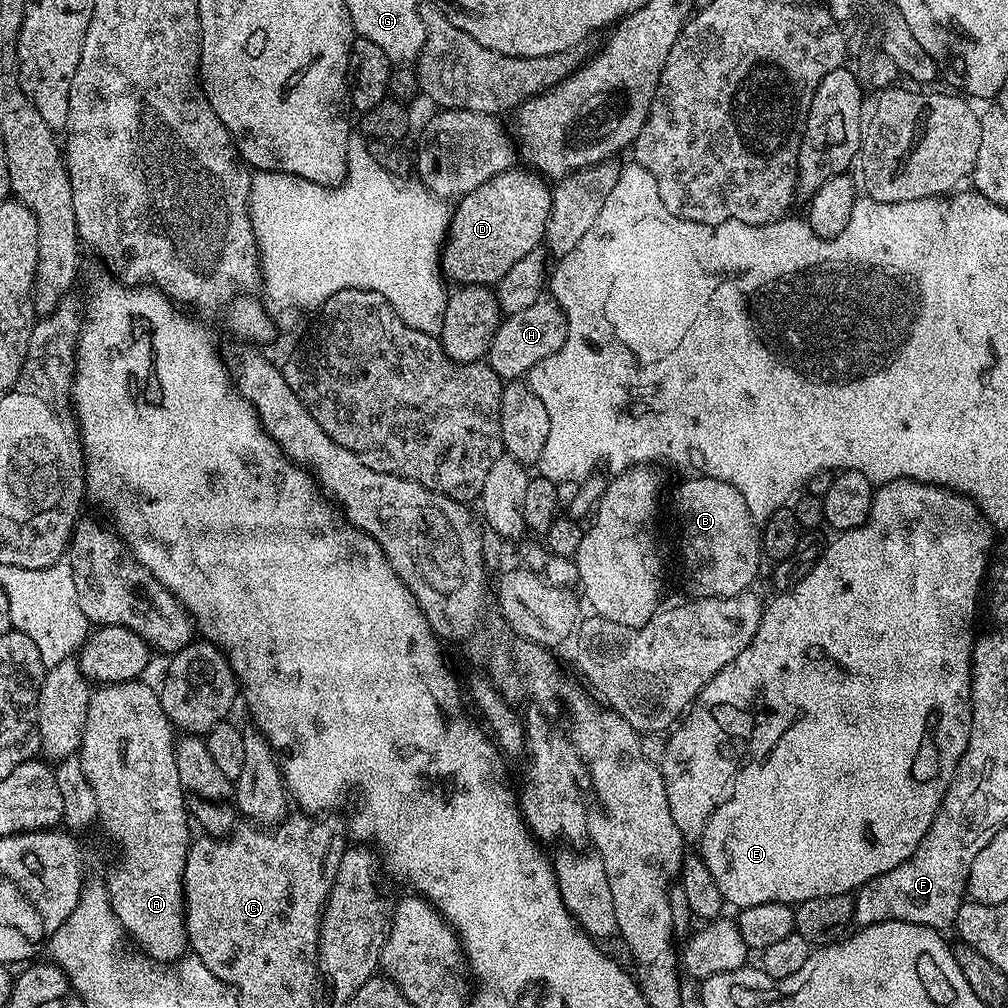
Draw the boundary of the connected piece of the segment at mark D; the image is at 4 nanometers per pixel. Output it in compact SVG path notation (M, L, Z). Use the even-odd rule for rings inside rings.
M513 166L504 172L499 172L494 178L482 182L482 186L470 190L455 201L450 229L454 234L454 244L445 243L442 249L442 272L449 281L457 280L455 283L460 286L466 284L495 286L506 274L506 270L514 266L514 262L526 258L526 254L535 252L541 247L546 236L546 222L550 218L552 188L544 176L527 167L521 167Z

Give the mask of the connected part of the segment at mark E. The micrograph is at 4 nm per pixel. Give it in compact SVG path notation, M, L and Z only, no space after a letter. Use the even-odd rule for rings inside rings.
M891 480L891 481L890 481L890 482L886 482L886 483L885 483L885 484L882 484L882 485L879 485L879 487L877 487L877 488L876 488L876 489L875 489L875 492L874 492L874 495L873 495L873 498L872 498L872 509L871 509L871 510L870 510L870 514L869 514L869 515L868 515L868 517L867 517L867 518L866 518L866 522L865 522L865 523L864 523L864 525L862 525L862 526L861 526L861 527L860 527L860 528L855 528L855 529L854 529L854 530L846 530L846 531L845 531L845 532L842 532L842 533L839 533L839 535L837 535L837 536L836 536L836 537L835 537L835 539L836 539L836 541L834 541L834 542L833 542L833 544L832 544L832 545L830 545L830 546L829 546L829 548L828 548L828 545L827 545L827 547L825 547L825 548L824 548L824 549L823 549L823 551L821 551L821 553L820 553L820 557L819 557L819 558L817 558L817 560L816 560L816 562L815 562L815 564L813 564L813 565L811 565L811 567L809 567L809 568L808 568L808 569L807 569L807 571L805 571L805 572L804 572L804 573L803 573L803 575L801 575L801 576L800 576L800 577L799 577L799 579L797 579L797 582L796 582L796 584L795 584L795 585L794 585L794 586L793 586L793 588L790 588L790 589L787 589L787 590L784 590L784 591L781 591L781 592L780 592L780 593L779 593L779 594L776 594L776 597L774 597L774 598L773 598L773 600L772 600L772 601L770 601L770 602L769 602L769 601L767 601L767 604L766 604L766 607L765 607L765 610L764 610L764 612L763 612L763 613L762 613L762 614L761 614L761 615L760 615L760 625L759 625L759 626L758 626L758 630L757 630L757 631L756 631L756 633L755 633L755 634L754 634L754 638L753 638L753 639L752 639L752 641L751 641L751 642L750 642L750 646L746 646L746 650L742 650L742 654L738 654L738 658L734 658L734 662L730 662L730 663L729 663L729 664L727 664L727 665L726 665L726 666L722 666L722 670L718 670L718 674L714 674L714 678L710 678L710 682L706 682L706 686L705 686L705 687L704 687L704 688L703 688L703 690L702 690L702 691L701 691L701 692L700 692L700 693L698 693L698 695L697 695L697 696L696 696L696 698L695 698L695 700L693 700L693 701L692 701L692 707L691 707L691 708L689 708L689 709L688 709L688 711L687 711L687 712L685 712L685 713L684 713L684 715L683 715L683 717L682 717L682 719L681 719L681 720L680 720L680 721L679 721L679 723L677 723L677 724L676 724L676 725L675 725L675 727L673 727L673 728L672 728L672 729L671 729L671 732L670 732L670 735L669 735L669 736L668 736L668 737L667 737L667 744L666 744L666 745L665 745L665 747L664 747L664 757L663 757L663 758L662 758L662 762L661 762L661 763L660 763L660 764L659 764L659 767L660 767L660 772L661 772L661 776L662 776L662 778L663 778L663 779L664 779L664 780L665 780L665 788L666 788L666 796L667 796L667 798L669 798L669 804L670 804L670 814L672 814L672 815L673 815L673 818L674 818L674 825L675 825L675 826L678 826L678 830L679 830L679 831L680 831L680 832L681 832L681 834L682 834L682 836L683 836L683 838L684 838L684 840L685 840L685 841L687 841L687 843L688 843L688 844L689 844L689 845L691 845L691 847L692 847L692 844L693 844L693 846L694 846L694 847L696 847L696 848L693 848L693 849L694 849L694 852L695 852L695 855L698 855L698 856L701 856L701 857L702 857L702 858L703 858L703 860L704 860L704 861L705 861L705 862L706 862L706 866L710 866L710 874L714 874L714 882L718 882L718 890L722 890L722 894L723 894L723 895L724 895L724 898L725 898L725 901L727 901L727 903L728 903L728 904L729 904L729 905L731 905L731 907L732 907L732 904L733 904L733 906L734 906L734 908L733 908L733 909L736 909L736 910L739 910L739 909L741 909L741 908L749 908L749 907L750 907L750 906L758 906L758 905L759 905L759 904L761 904L761 903L762 903L762 902L782 902L782 903L783 903L783 904L791 904L791 905L793 905L793 906L795 906L795 905L797 905L797 904L800 904L800 903L802 903L802 902L803 902L803 900L809 900L809 899L810 899L810 898L818 898L818 897L819 897L819 896L829 896L829 895L830 895L830 894L842 894L842 893L843 893L843 892L847 892L847 893L849 893L849 894L852 894L852 893L855 893L855 892L856 892L856 891L857 891L857 890L859 890L859 888L860 888L860 887L862 887L862 886L863 886L863 884L865 884L865 883L866 883L866 882L870 882L870 881L871 881L871 880L873 880L873 879L874 879L874 878L878 878L878 874L886 874L886 873L887 873L887 872L889 872L889 871L890 871L890 870L894 870L894 866L902 866L902 862L906 862L906 861L907 861L907 860L908 860L908 859L909 859L909 858L910 858L910 857L911 857L911 856L912 856L912 855L914 855L914 854L915 854L915 853L916 853L916 848L917 848L917 846L919 846L919 844L920 844L920 843L921 843L921 842L922 842L922 838L923 838L923 837L924 837L924 835L925 835L925 834L926 834L926 833L927 833L927 832L928 832L928 831L929 831L929 830L930 830L930 826L931 826L931 825L932 825L932 823L933 823L933 822L934 822L934 818L935 818L935 817L936 817L936 815L937 815L937 814L938 814L938 810L939 810L939 809L940 809L940 807L941 807L941 806L942 806L942 802L943 802L943 801L944 801L944 796L945 796L945 795L946 795L946 793L948 793L948 788L949 788L949 787L950 787L950 786L951 786L951 785L952 785L952 778L953 778L953 776L955 776L955 775L956 775L956 767L957 767L957 766L959 766L959 764L960 764L960 759L961 759L961 758L962 758L962 757L963 757L963 756L964 756L964 751L965 751L965 750L966 750L966 746L967 746L967 745L968 745L968 743L969 743L969 742L970 742L970 726L971 726L971 725L972 725L972 646L973 646L973 643L974 643L974 631L973 631L973 632L972 632L972 627L974 627L974 626L975 626L975 624L976 624L976 603L978 603L978 602L979 602L979 600L980 600L980 603L981 603L981 600L982 600L982 585L983 585L983 584L984 584L984 583L985 583L985 580L986 580L986 569L987 569L987 567L988 567L988 565L989 565L989 563L990 563L990 556L989 556L989 553L991 553L991 552L992 552L992 551L993 551L993 548L994 548L994 540L993 540L993 544L992 544L992 535L994 535L994 529L993 529L993 527L992 527L992 525L991 525L991 524L989 524L989 522L988 522L988 519L986 519L986 518L985 518L985 517L984 517L984 512L983 512L983 510L981 510L981 509L980 509L980 508L979 508L979 507L978 507L978 506L977 506L977 504L976 504L976 502L975 502L975 501L974 501L974 500L972 500L972 499L970 499L970 497L969 497L969 496L965 496L965 495L964 495L964 493L962 493L962 492L954 492L954 491L952 491L952 489L950 489L950 488L946 488L946 487L943 487L943 486L941 486L941 485L939 485L939 484L923 484L923 483L922 483L922 482L918 482L918 481L917 481L917 480Z

